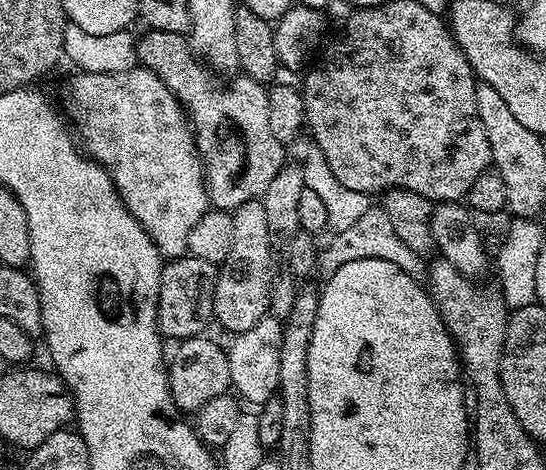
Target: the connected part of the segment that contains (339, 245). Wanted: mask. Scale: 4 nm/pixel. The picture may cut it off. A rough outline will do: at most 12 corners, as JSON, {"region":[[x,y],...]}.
{"region":[[374,204],[319,249],[317,271],[379,258],[429,283],[425,257]]}

